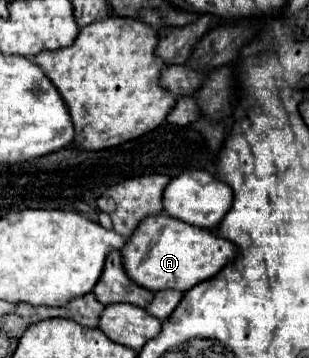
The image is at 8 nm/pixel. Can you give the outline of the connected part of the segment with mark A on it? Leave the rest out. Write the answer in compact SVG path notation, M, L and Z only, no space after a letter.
M154 215L138 223L120 253L122 267L136 285L150 291L188 291L190 287L214 277L228 261L232 261L236 257L236 247L206 229L192 227L168 215Z

